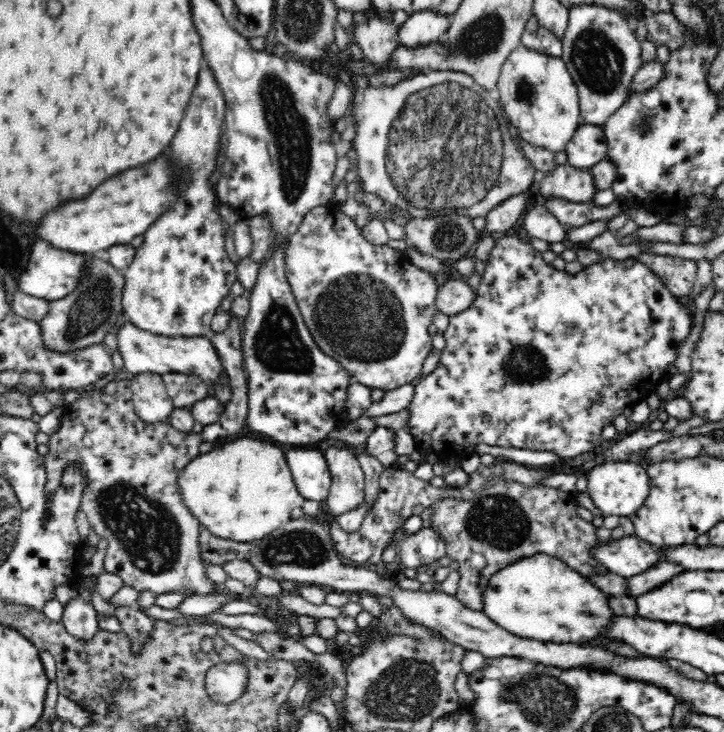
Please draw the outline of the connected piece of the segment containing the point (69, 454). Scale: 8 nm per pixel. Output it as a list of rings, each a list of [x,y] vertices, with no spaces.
[[[121,376],[117,379],[117,390],[113,395],[106,395],[101,391],[93,391],[93,389],[82,390],[82,397],[75,405],[68,407],[62,417],[62,424],[56,433],[53,433],[48,444],[49,454],[45,458],[45,470],[47,472],[47,482],[45,483],[47,492],[52,494],[61,484],[62,476],[67,472],[68,468],[77,468],[84,481],[84,494],[82,494],[81,504],[84,513],[86,513],[88,522],[93,526],[98,536],[104,536],[108,540],[108,548],[106,548],[106,558],[104,559],[105,572],[116,574],[126,586],[131,586],[138,592],[150,591],[154,594],[166,594],[166,592],[180,592],[186,595],[203,594],[204,596],[212,596],[217,594],[221,587],[208,577],[206,571],[207,564],[203,560],[201,547],[199,544],[199,534],[201,524],[198,519],[182,504],[180,499],[180,491],[178,491],[178,474],[192,460],[199,456],[199,446],[203,442],[201,434],[196,432],[184,433],[173,428],[167,421],[157,424],[154,422],[142,421],[133,405],[131,379],[128,376]]]

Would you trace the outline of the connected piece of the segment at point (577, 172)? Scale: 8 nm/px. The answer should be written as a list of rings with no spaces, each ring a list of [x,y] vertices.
[[[568,162],[537,180],[540,182],[539,190],[545,198],[558,196],[571,201],[592,201],[597,192],[592,171],[574,167]]]

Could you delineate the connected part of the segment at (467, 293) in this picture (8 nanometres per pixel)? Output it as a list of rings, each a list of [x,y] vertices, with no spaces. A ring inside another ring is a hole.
[[[448,279],[438,285],[435,307],[438,312],[451,317],[466,310],[474,300],[476,291],[458,279]]]

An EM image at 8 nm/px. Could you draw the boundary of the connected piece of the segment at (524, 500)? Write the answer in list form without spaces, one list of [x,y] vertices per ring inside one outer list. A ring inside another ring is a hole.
[[[494,474],[482,490],[476,492],[474,498],[470,500],[460,500],[459,498],[446,498],[436,501],[429,506],[428,521],[430,526],[438,533],[438,536],[444,541],[446,546],[446,556],[458,564],[459,580],[454,596],[458,602],[464,606],[480,611],[482,608],[481,592],[485,589],[491,576],[498,570],[502,569],[516,560],[530,558],[534,554],[548,554],[555,557],[562,563],[570,566],[574,571],[586,576],[590,573],[603,573],[608,571],[600,567],[592,555],[590,548],[594,548],[597,543],[596,534],[594,533],[594,524],[580,517],[578,514],[578,503],[575,495],[566,493],[562,490],[556,490],[550,486],[537,487],[536,489],[528,488],[520,483],[508,481],[500,474]],[[474,554],[482,556],[486,566],[478,568],[472,558]]]

